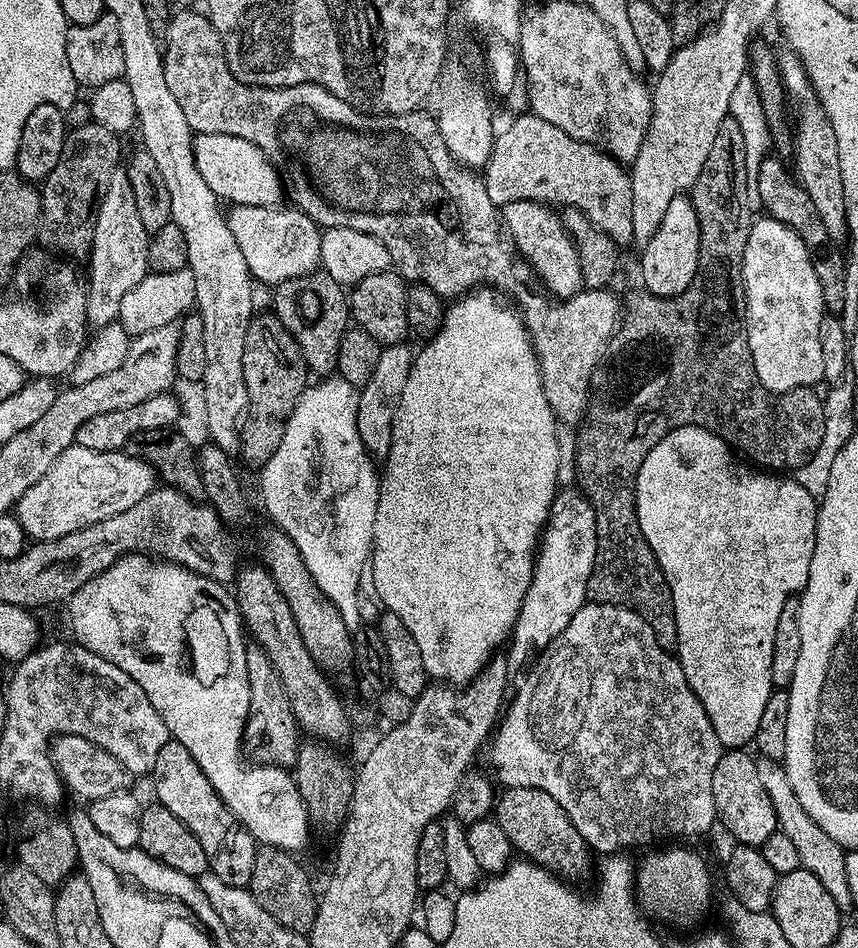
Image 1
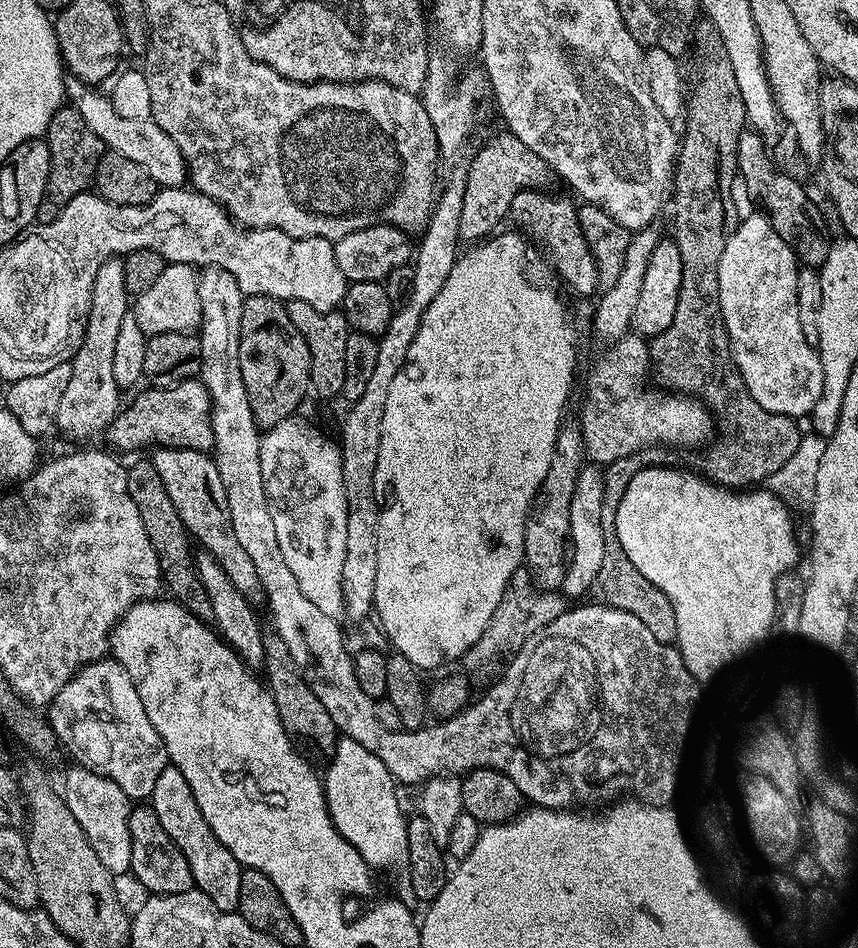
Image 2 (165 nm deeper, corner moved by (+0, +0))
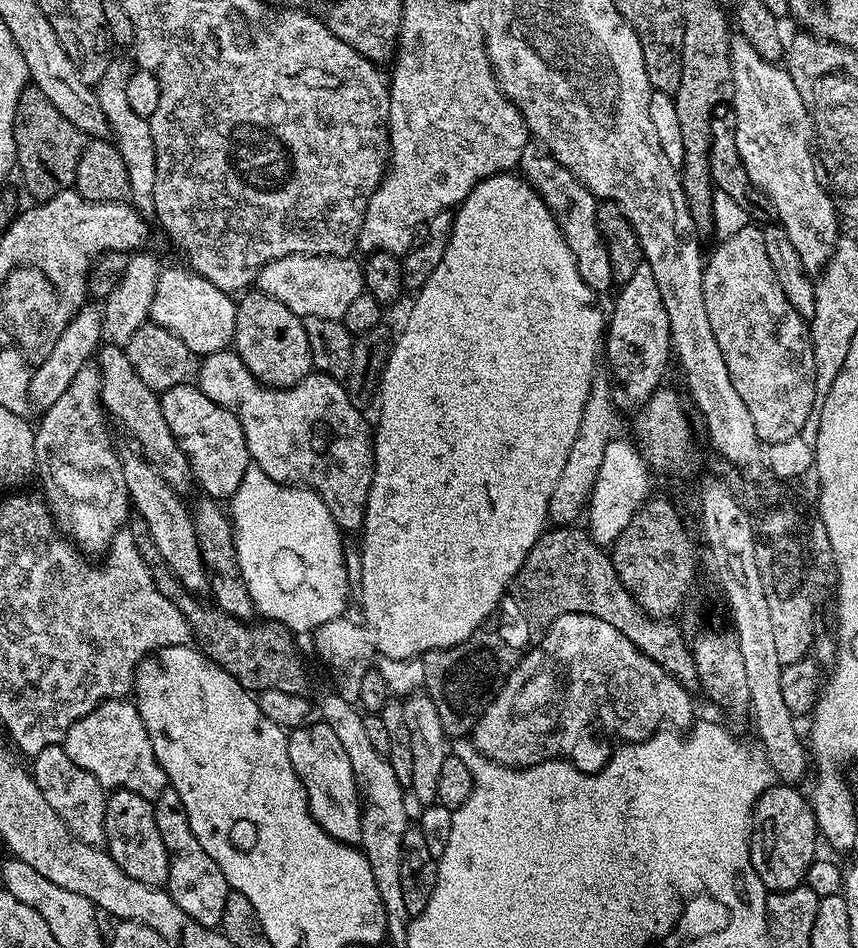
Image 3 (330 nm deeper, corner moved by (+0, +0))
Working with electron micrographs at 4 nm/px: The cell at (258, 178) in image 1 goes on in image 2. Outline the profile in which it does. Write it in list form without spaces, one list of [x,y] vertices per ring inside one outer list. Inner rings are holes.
[[[75,78],[69,79],[66,84],[66,100],[78,114],[82,114],[82,122],[98,134],[109,152],[122,154],[122,158],[130,158],[130,162],[138,162],[150,178],[160,188],[179,188],[186,180],[186,165],[178,146],[174,146],[174,138],[162,130],[154,121],[146,118],[122,118],[118,110],[114,110],[111,99],[104,96],[91,84],[84,84]]]

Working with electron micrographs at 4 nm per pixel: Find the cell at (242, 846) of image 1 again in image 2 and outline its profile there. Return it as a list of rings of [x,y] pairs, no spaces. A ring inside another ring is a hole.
[[[167,767],[158,774],[158,782],[154,782],[154,790],[150,797],[150,807],[154,814],[158,814],[158,822],[162,822],[162,830],[170,834],[174,846],[182,850],[186,862],[190,866],[190,874],[194,887],[214,906],[219,912],[234,912],[240,906],[240,883],[242,882],[242,866],[218,838],[214,838],[214,830],[202,818],[202,810],[198,810],[198,802],[194,802],[194,794],[190,790],[190,782],[186,782],[182,770]]]

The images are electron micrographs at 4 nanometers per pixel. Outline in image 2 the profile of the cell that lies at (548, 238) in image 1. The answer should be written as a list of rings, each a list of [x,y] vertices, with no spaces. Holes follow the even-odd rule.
[[[527,188],[514,198],[511,211],[520,212],[520,220],[528,227],[527,235],[533,241],[544,244],[556,272],[580,296],[597,295],[600,288],[598,266],[594,262],[594,254],[582,234],[582,226],[578,222],[577,205],[571,204],[564,196],[551,196],[548,190]]]

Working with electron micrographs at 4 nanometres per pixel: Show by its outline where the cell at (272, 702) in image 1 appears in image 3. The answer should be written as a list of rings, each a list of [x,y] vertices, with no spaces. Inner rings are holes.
[[[139,451],[124,452],[122,456],[122,472],[126,474],[128,499],[135,513],[143,517],[150,536],[154,538],[154,546],[158,546],[162,558],[166,558],[166,566],[174,570],[178,582],[186,586],[186,590],[197,594],[209,591],[208,571],[204,568],[202,550],[198,550],[198,538],[194,534],[194,522],[189,505],[183,504],[181,493],[173,490],[166,478],[154,470],[154,466],[140,455]]]

